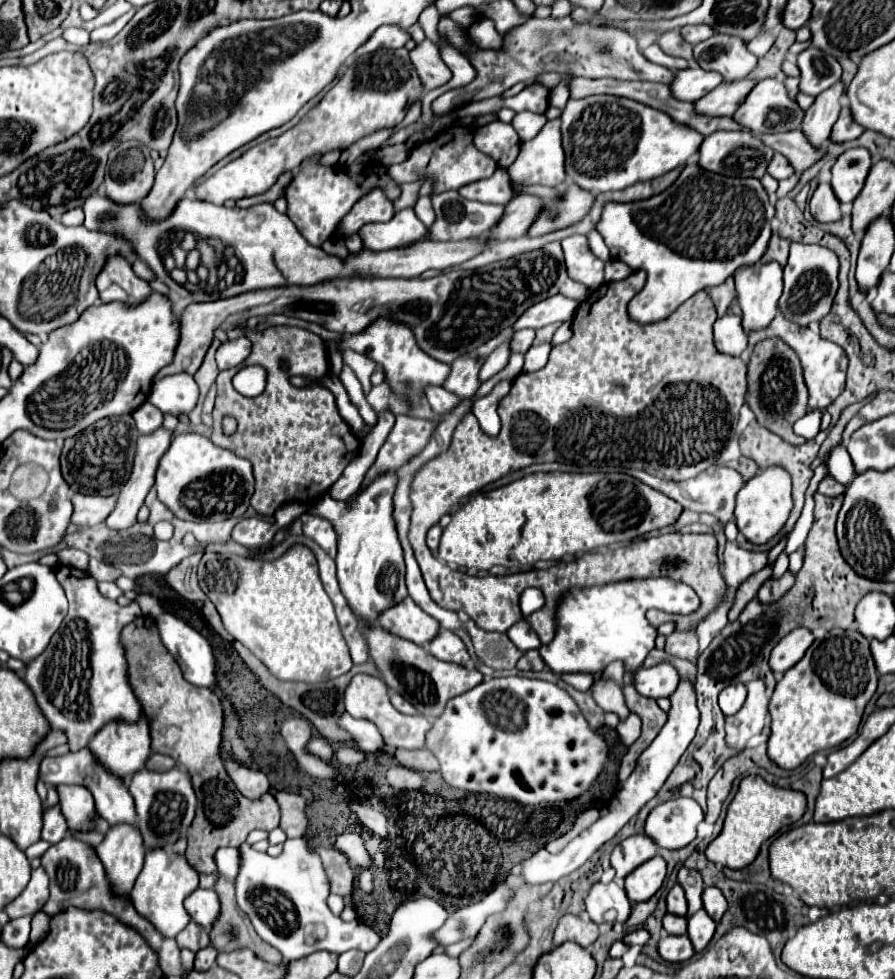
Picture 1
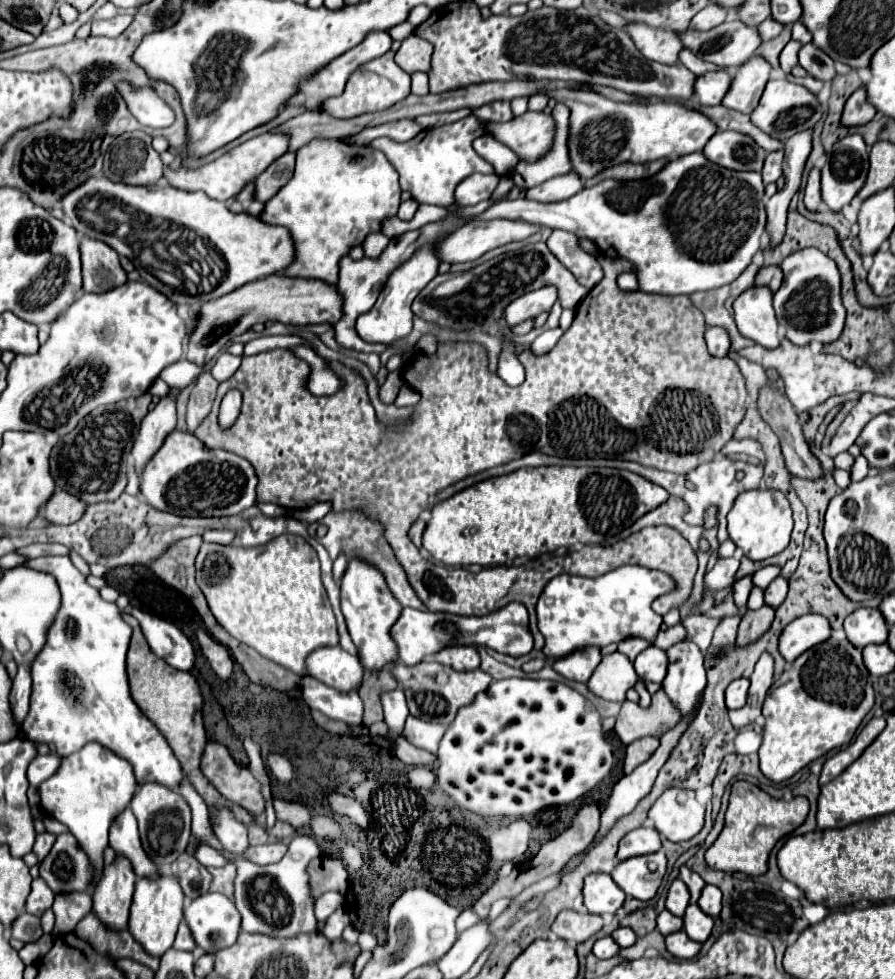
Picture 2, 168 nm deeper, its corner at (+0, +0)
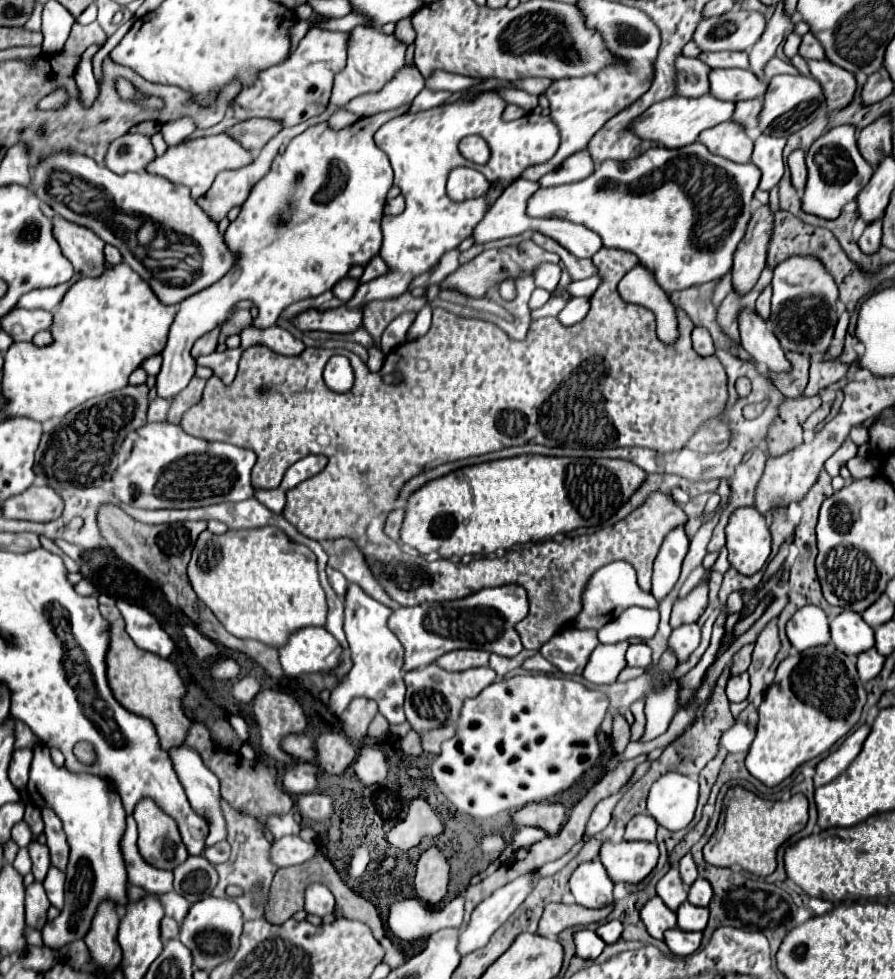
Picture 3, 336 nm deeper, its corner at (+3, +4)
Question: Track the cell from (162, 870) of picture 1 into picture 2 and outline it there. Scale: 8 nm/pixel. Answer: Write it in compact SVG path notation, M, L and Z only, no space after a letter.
M159 874L157 878L139 878L135 884L131 916L129 916L129 932L133 938L145 946L145 950L153 956L163 956L175 940L179 922L183 920L183 890L175 876Z

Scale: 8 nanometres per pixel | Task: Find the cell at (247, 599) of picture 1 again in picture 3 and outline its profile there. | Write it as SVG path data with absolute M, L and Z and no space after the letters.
M276 526L228 530L224 534L212 534L210 530L204 530L192 550L188 578L196 596L216 614L222 626L236 638L252 638L278 648L280 642L286 640L286 634L290 634L290 630L326 624L328 606L318 580L314 552L308 546L296 544L286 538L286 534Z

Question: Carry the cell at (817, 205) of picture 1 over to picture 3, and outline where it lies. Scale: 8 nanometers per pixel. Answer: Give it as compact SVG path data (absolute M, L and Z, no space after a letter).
M794 150L788 156L788 168L792 176L792 186L798 190L798 194L802 194L802 186L806 184L806 162L802 150Z

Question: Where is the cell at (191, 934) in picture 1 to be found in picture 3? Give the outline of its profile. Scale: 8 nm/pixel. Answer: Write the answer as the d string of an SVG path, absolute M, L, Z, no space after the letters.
M164 916L162 922L160 922L160 934L162 934L164 942L168 942L170 938L176 938L178 936L178 924L176 924L176 920Z

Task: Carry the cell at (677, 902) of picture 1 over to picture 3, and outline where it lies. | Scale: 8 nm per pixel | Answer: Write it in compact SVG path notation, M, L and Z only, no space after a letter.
M670 868L656 884L656 894L664 900L670 910L678 910L678 906L688 898L688 890L680 880L678 868Z

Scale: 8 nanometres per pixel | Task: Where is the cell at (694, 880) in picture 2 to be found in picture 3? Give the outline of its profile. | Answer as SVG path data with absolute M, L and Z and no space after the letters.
M686 854L686 856L680 860L680 876L682 876L684 886L690 886L690 884L698 878L698 870L696 870L696 864L694 864L694 860L692 860L692 854Z

